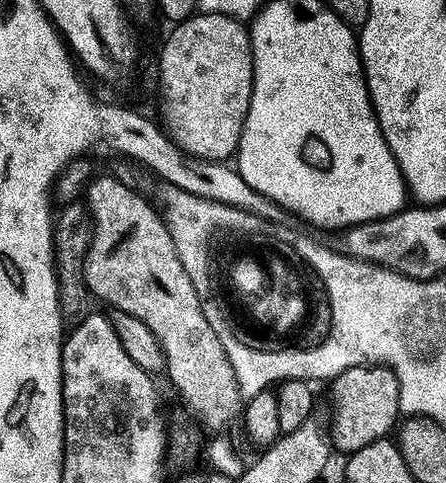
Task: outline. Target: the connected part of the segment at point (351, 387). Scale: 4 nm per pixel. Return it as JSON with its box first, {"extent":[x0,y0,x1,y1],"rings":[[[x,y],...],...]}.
{"extent":[330,366,400,454],"rings":[[[354,366],[338,373],[331,381],[332,428],[330,439],[337,453],[351,454],[370,442],[383,440],[397,425],[400,411],[398,378],[383,366]]]}

